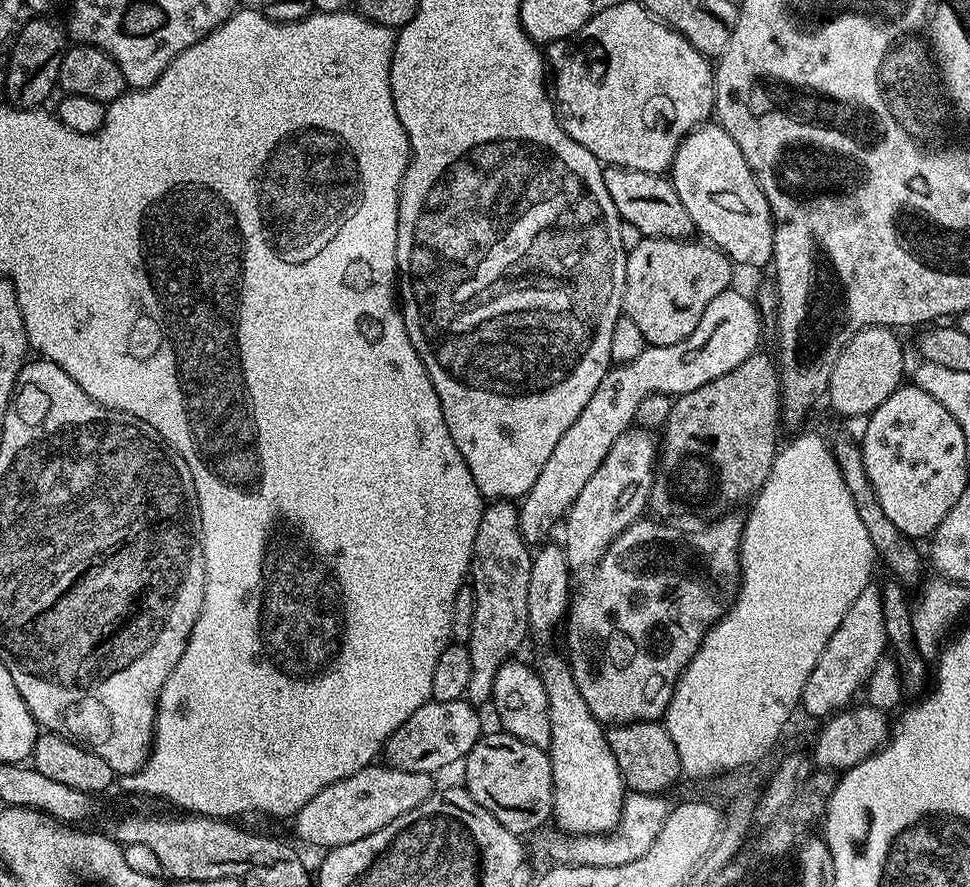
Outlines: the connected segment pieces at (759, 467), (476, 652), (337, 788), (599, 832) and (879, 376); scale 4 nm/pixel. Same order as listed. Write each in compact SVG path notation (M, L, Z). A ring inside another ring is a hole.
M756 351L750 358L746 358L746 362L742 362L742 366L734 366L734 370L730 370L730 374L722 374L722 378L714 378L714 382L706 382L706 386L698 386L698 390L687 392L681 396L675 397L672 401L672 409L670 410L670 418L664 424L662 429L662 439L658 444L658 459L656 461L656 474L652 477L652 493L648 496L648 502L653 512L660 518L672 518L675 512L680 512L683 508L689 508L692 512L697 512L700 516L708 516L704 518L719 518L725 514L731 513L735 504L751 501L756 493L760 491L760 487L766 482L766 478L770 474L770 466L774 462L778 451L778 443L776 444L776 427L781 427L782 413L780 411L780 374L778 364L775 359L772 360L768 356L763 356L763 351Z
M497 500L489 503L482 514L482 522L478 526L478 534L474 538L472 551L472 566L470 569L470 585L476 595L474 606L473 629L467 643L470 654L470 683L466 686L464 695L469 704L487 705L492 699L494 678L498 670L517 655L516 652L529 639L528 615L526 614L526 594L530 583L530 566L532 552L530 546L522 538L520 529L520 510L515 503Z
M369 766L358 770L354 774L350 774L350 778L334 782L330 786L326 786L326 790L314 794L314 798L310 798L310 802L306 802L306 806L302 806L302 810L294 817L297 834L306 843L320 848L319 850L337 848L339 844L358 842L358 838L366 838L370 834L374 834L374 830L382 830L382 826L394 822L394 818L402 818L402 814L414 810L422 802L426 802L426 798L434 791L433 777L429 773L398 770L391 766L376 767Z
M548 652L538 663L538 671L546 686L546 698L550 702L550 744L546 751L550 758L552 777L554 778L554 802L552 803L552 820L561 833L570 836L602 836L612 831L620 820L626 789L624 779L614 762L614 754L608 745L608 734L605 725L590 714L586 698L574 682L572 668L567 659L556 652Z
M875 324L869 328L858 330L846 342L844 349L838 354L838 358L832 367L830 382L826 400L832 403L836 412L841 412L844 418L854 415L871 416L894 390L902 386L906 375L904 366L905 345L900 345L900 340L893 329Z

